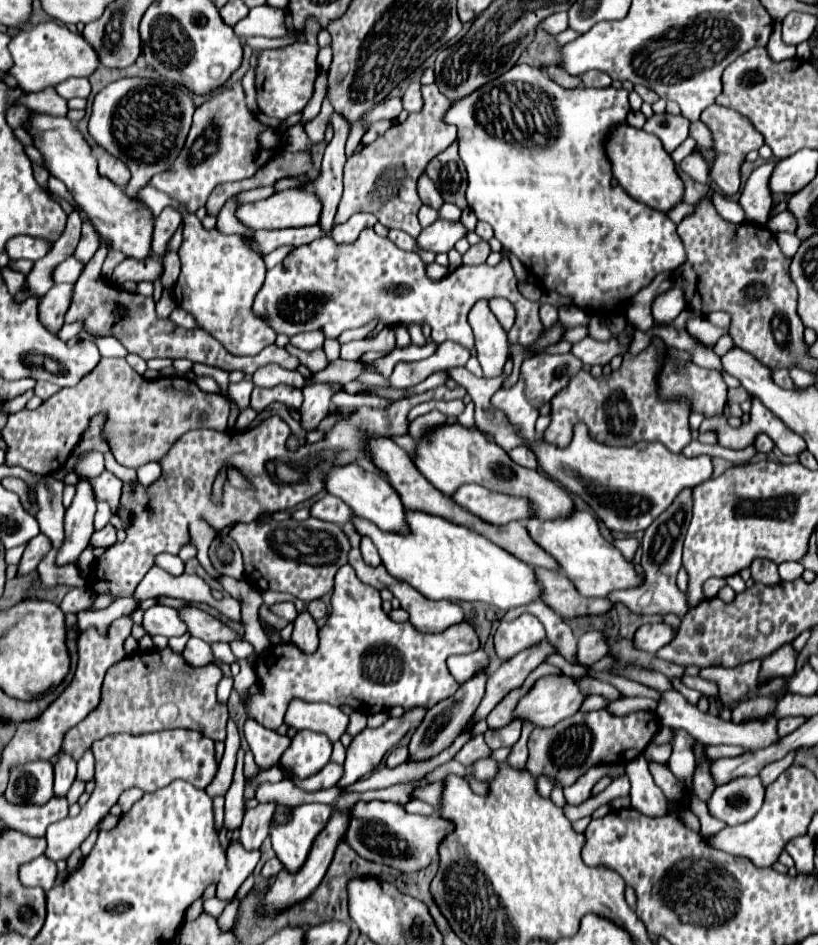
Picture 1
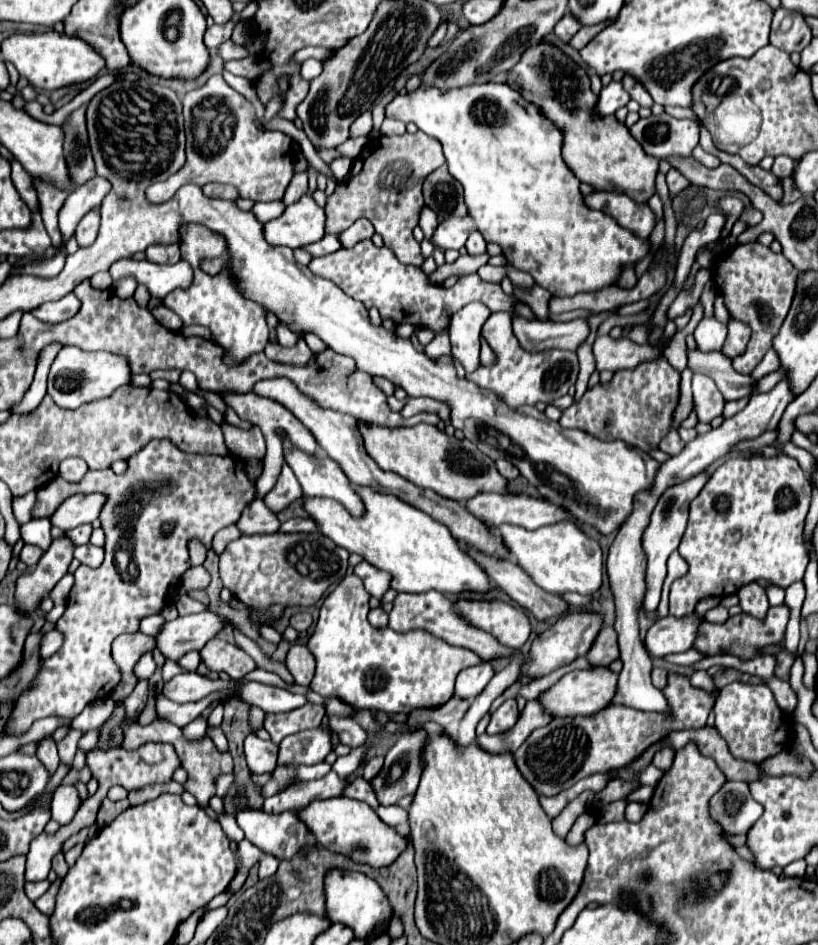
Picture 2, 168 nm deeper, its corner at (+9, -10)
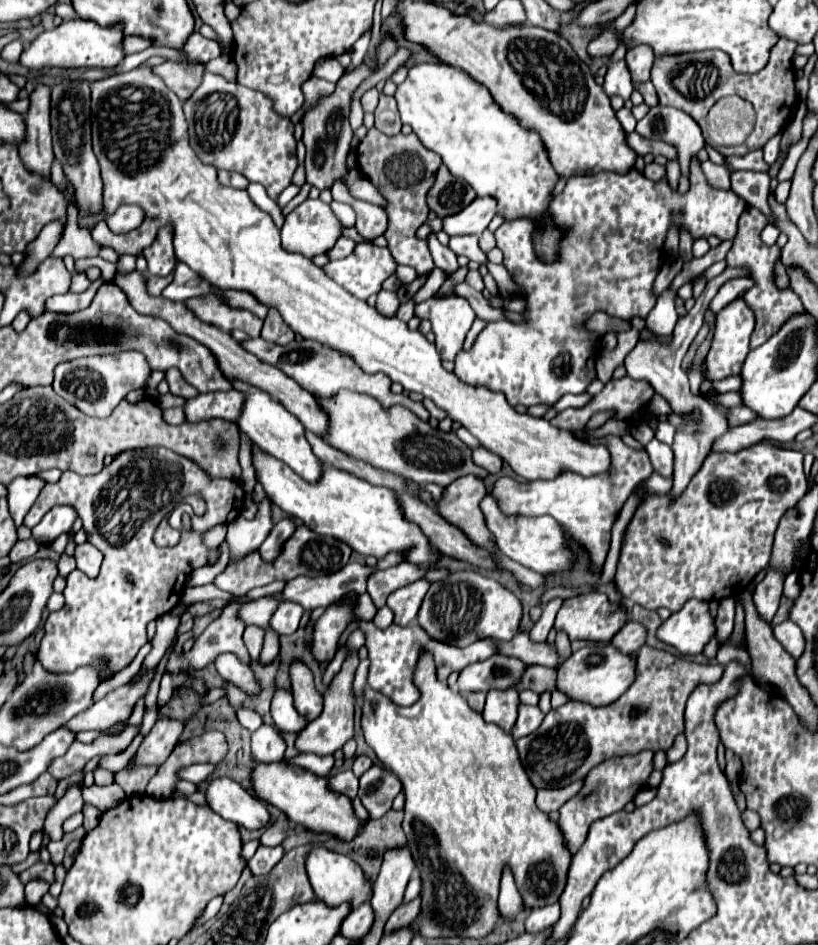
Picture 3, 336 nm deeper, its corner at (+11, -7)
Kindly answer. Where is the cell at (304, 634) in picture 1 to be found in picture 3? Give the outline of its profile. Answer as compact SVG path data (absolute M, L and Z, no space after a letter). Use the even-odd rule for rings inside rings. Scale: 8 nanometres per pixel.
M294 662L290 668L292 678L292 696L294 696L294 708L306 716L308 722L320 716L322 712L322 696L314 686L312 672L302 662Z

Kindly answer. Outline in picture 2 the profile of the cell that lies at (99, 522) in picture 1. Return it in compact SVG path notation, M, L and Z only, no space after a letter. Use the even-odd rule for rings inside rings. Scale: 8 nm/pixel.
M86 523L86 525L78 525L76 529L70 531L70 537L74 541L74 545L82 545L82 543L88 543L90 537L92 537L92 525Z

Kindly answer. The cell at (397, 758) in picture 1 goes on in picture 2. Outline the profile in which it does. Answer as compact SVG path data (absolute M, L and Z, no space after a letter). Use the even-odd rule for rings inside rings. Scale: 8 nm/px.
M372 757L372 759L368 759L366 765L364 765L364 779L372 781L380 773L382 765L384 765L384 757Z

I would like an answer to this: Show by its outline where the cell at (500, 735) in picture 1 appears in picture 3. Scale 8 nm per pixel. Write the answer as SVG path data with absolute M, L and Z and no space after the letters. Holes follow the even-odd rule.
M520 704L518 722L516 722L514 730L512 730L514 740L518 740L518 738L522 738L522 736L526 736L526 734L530 734L530 732L534 732L534 730L538 730L540 724L542 724L542 720L544 720L544 714L540 712L538 706Z

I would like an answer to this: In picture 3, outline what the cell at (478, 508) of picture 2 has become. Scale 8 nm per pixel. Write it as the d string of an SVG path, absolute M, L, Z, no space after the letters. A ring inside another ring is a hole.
M608 434L604 438L588 438L590 444L606 444L612 464L610 470L598 476L584 478L580 474L574 474L570 470L560 472L554 480L534 480L518 484L512 478L500 478L492 490L492 494L498 498L500 508L508 514L524 514L524 516L552 516L562 524L566 530L566 536L570 542L574 542L580 550L584 550L590 558L590 570L598 574L604 566L606 554L610 550L610 532L612 526L620 514L620 508L632 494L634 486L646 480L650 472L654 472L648 452L636 450L626 446L620 436Z

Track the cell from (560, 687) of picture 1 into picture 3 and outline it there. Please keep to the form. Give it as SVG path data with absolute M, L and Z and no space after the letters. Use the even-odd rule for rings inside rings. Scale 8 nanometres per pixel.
M588 642L580 650L572 652L572 656L558 668L556 688L568 694L572 700L586 702L592 706L606 706L618 700L634 682L636 658L618 652L610 642Z

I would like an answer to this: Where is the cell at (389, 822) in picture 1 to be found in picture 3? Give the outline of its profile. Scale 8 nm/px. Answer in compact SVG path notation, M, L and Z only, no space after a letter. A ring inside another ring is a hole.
M286 760L274 764L254 764L252 768L252 788L260 800L280 808L294 824L306 826L314 832L330 832L342 840L350 840L358 834L362 822L356 818L350 798L346 794L328 788L328 780L316 776L310 770L294 766Z

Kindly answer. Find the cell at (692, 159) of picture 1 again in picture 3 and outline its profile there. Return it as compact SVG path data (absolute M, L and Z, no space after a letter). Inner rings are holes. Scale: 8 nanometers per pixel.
M650 162L650 164L644 166L644 176L650 178L650 180L660 180L660 178L666 176L666 168L656 164L656 162Z

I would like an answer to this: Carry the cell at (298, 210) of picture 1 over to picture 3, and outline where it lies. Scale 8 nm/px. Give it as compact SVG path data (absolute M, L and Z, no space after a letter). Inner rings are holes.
M304 200L282 226L282 246L306 258L330 252L338 236L342 236L342 222L322 200Z

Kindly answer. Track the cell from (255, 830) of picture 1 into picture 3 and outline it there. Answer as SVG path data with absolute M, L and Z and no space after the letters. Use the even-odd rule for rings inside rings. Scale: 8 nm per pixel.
M350 770L340 772L336 776L328 776L328 784L330 784L330 788L338 788L338 792L346 794L348 798L354 798L358 792L358 778Z

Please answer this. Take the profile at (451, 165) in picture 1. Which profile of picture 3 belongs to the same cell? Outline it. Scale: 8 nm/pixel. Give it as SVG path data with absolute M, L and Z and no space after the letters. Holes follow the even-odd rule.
M440 166L436 174L436 182L428 192L428 206L430 210L436 212L438 218L446 218L446 216L452 216L454 212L460 212L474 198L476 198L476 192L474 188L470 188L470 184L452 176L446 166Z

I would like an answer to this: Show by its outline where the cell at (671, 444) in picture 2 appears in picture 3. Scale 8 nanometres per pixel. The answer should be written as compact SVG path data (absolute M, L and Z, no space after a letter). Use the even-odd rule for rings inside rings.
M652 440L646 446L646 452L650 454L652 466L660 476L672 476L672 448L670 446L666 446L658 440Z

